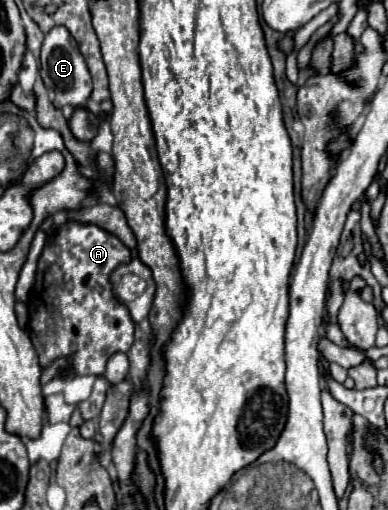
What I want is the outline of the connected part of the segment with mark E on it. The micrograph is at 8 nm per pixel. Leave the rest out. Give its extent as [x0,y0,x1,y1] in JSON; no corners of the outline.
[40,27,92,107]

